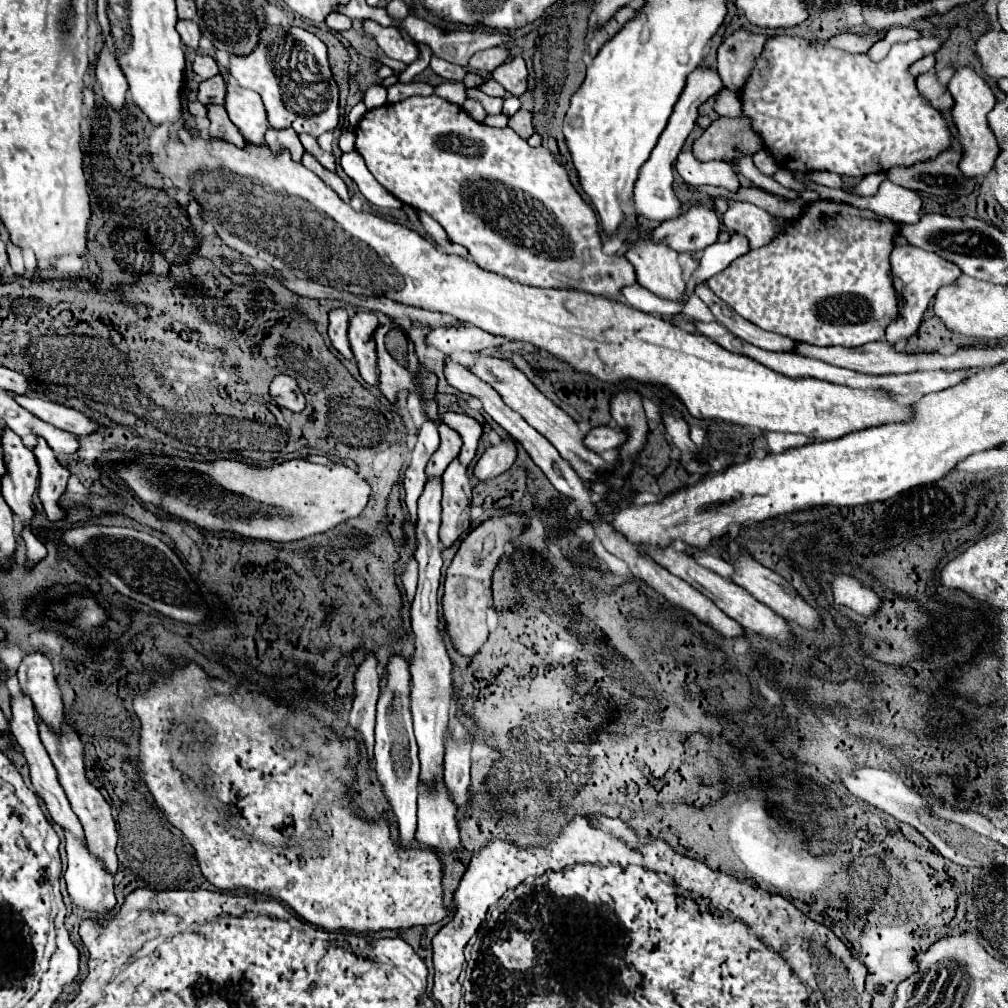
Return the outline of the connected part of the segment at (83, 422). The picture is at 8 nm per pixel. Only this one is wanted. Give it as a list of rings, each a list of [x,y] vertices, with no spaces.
[[[10,391],[10,397],[18,405],[28,409],[32,415],[36,415],[38,419],[42,419],[62,431],[68,431],[72,435],[88,435],[98,429],[98,425],[94,421],[90,421],[76,409],[70,409],[70,407],[50,400],[42,394],[39,397],[26,397],[26,395],[18,395],[18,393]]]

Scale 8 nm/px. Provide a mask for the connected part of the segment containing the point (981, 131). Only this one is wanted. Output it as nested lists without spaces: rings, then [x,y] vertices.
[[[960,67],[954,73],[952,81],[948,83],[948,91],[954,99],[952,119],[956,123],[956,129],[960,135],[960,145],[962,145],[962,159],[960,159],[958,167],[966,177],[984,177],[992,169],[994,159],[1000,153],[1000,145],[998,145],[998,141],[996,141],[992,129],[988,127],[988,121],[986,121],[988,111],[994,107],[992,89],[970,67]]]

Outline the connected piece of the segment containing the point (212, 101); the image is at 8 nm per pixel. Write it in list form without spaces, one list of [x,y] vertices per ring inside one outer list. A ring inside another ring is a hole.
[[[216,75],[216,77],[200,83],[198,101],[202,105],[224,105],[224,101],[226,101],[226,81],[222,79],[222,75]]]

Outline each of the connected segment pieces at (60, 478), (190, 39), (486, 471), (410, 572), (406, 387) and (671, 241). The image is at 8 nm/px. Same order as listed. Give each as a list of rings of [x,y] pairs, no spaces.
[[[36,437],[34,455],[40,465],[40,499],[42,499],[44,511],[50,521],[58,521],[64,517],[64,513],[58,507],[58,499],[66,491],[66,481],[70,473],[66,467],[58,463],[54,451],[48,447],[44,437]]]
[[[178,21],[176,31],[180,33],[182,43],[184,43],[186,47],[198,49],[198,41],[200,41],[200,29],[198,29],[198,25],[196,25],[194,21]]]
[[[502,441],[500,445],[488,447],[474,467],[474,477],[478,481],[490,481],[500,473],[508,471],[516,459],[516,445],[512,441]]]
[[[412,559],[412,561],[408,563],[408,567],[404,569],[404,577],[402,577],[408,601],[412,601],[412,597],[414,597],[414,591],[416,591],[416,579],[418,579],[418,571],[416,571],[416,561]]]
[[[390,323],[378,325],[378,329],[374,333],[374,341],[376,341],[378,369],[380,369],[380,391],[394,403],[400,393],[416,391],[416,387],[410,383],[408,367],[398,363],[384,347],[384,335],[388,333],[388,329],[390,329]]]
[[[692,207],[678,219],[658,225],[650,231],[648,239],[654,243],[664,243],[678,253],[704,251],[708,245],[716,243],[720,231],[720,221],[714,209]]]

